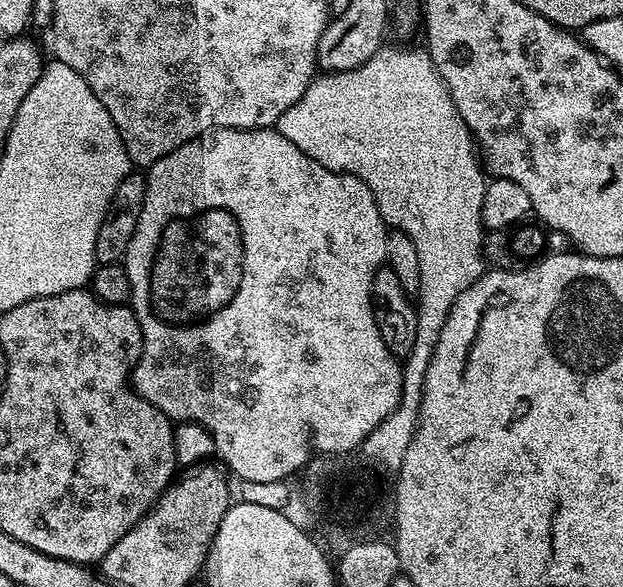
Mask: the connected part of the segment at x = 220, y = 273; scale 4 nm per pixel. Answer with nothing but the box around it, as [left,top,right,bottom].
[149,209,239,331]

